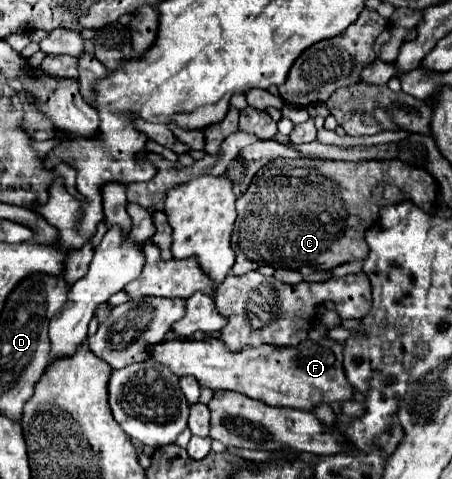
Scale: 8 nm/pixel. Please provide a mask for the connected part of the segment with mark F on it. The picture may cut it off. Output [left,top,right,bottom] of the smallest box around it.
[146,339,352,411]

